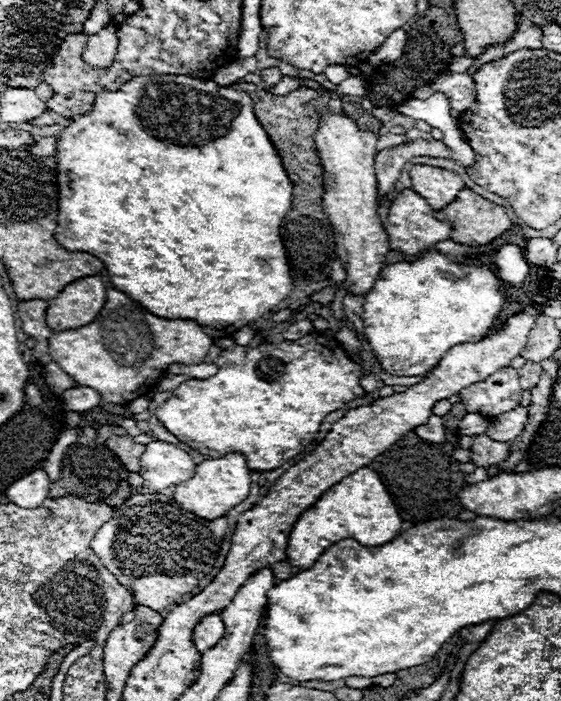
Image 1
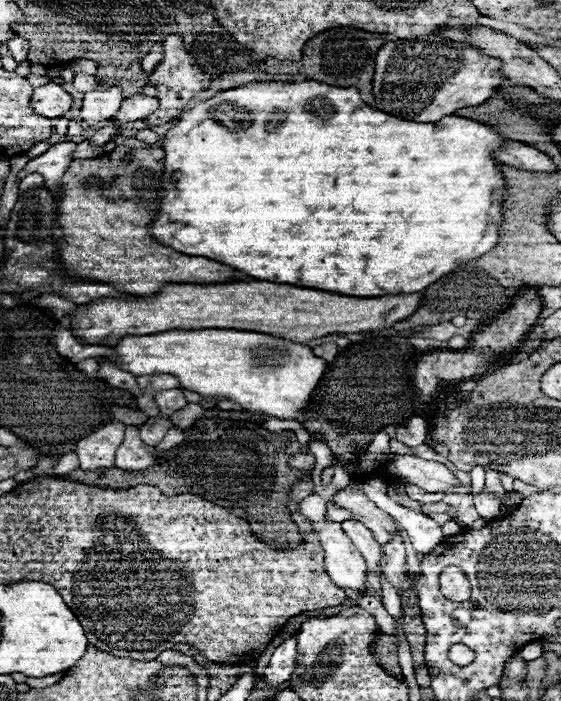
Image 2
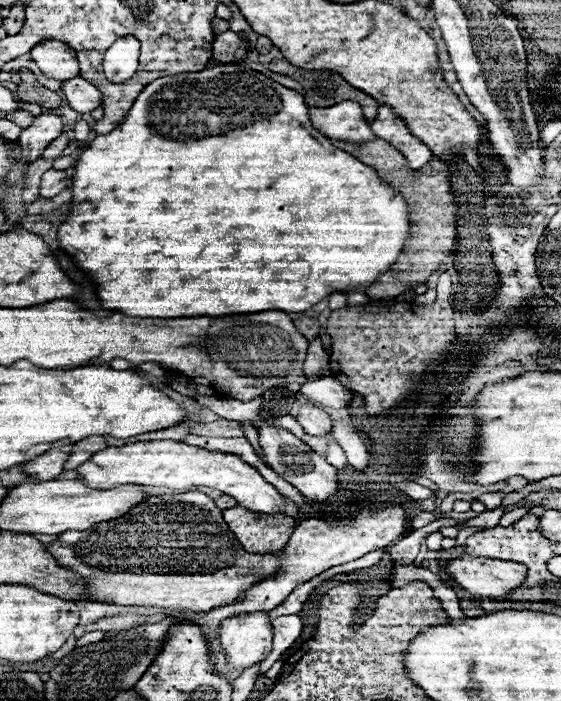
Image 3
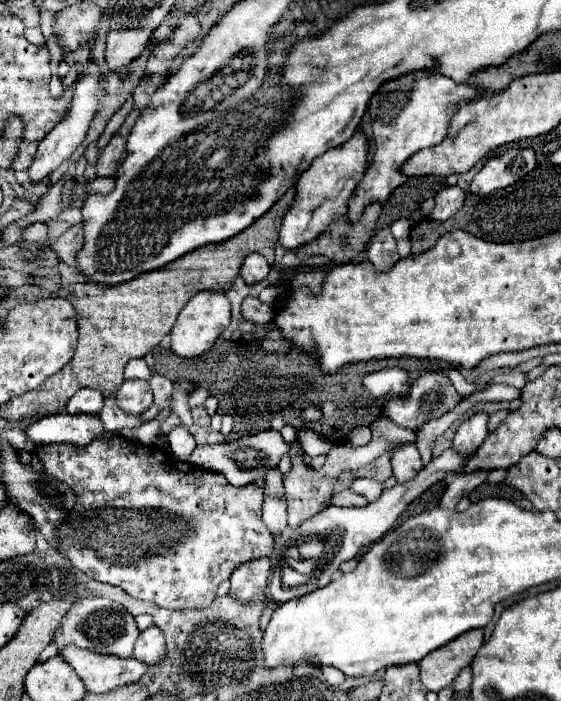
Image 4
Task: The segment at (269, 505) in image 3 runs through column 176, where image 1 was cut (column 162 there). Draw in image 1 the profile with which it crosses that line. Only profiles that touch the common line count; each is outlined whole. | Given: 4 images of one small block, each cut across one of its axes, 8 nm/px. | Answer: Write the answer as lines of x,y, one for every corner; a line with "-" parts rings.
154,440
146,444
146,452
140,456
140,476
144,478
144,488
160,492
162,488
176,486
196,472
192,458
174,444

